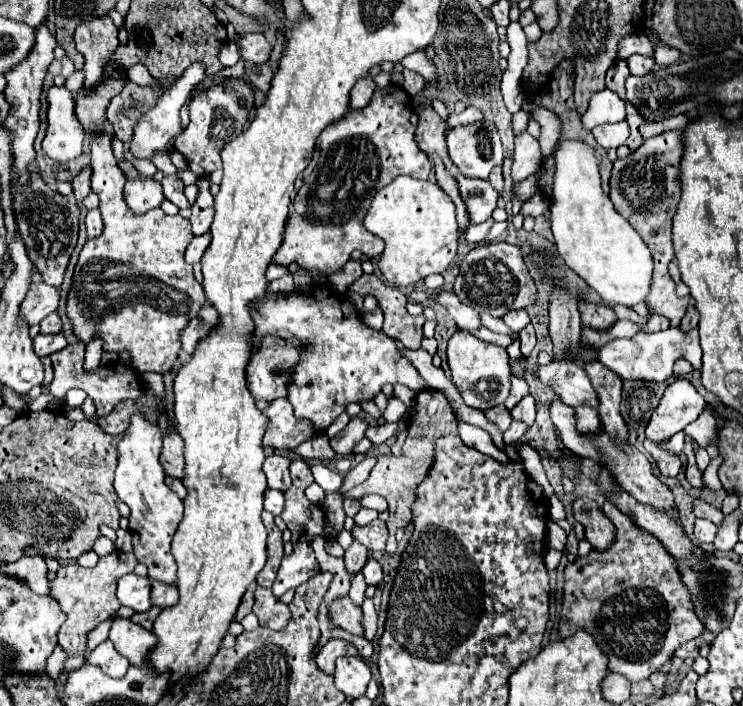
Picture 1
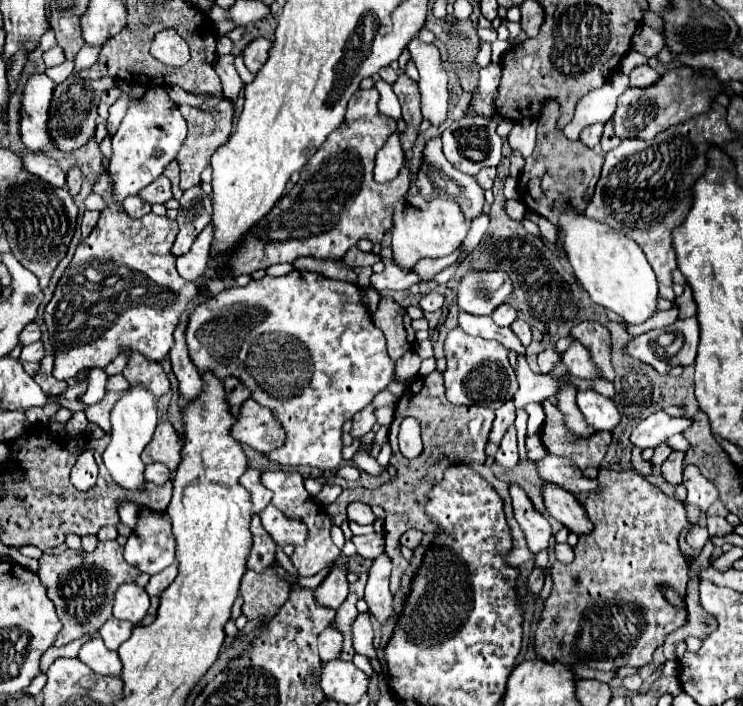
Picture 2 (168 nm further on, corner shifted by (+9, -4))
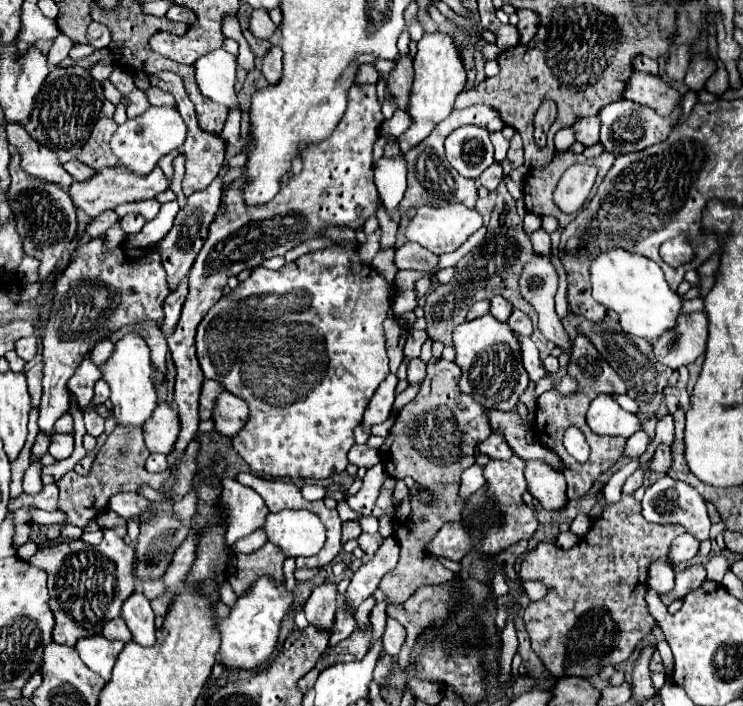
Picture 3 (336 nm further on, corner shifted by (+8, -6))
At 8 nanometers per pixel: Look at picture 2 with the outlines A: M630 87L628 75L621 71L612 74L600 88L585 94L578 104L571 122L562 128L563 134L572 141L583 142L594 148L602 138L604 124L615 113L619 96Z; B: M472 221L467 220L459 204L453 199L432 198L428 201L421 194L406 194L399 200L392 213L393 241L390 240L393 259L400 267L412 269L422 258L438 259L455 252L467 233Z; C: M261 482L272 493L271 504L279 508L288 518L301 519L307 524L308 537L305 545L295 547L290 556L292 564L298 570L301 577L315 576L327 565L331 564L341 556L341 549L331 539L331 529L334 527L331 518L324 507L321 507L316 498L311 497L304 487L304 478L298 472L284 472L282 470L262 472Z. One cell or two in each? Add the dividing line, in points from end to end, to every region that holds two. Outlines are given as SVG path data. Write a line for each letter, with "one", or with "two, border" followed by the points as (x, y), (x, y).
A: two, border (603, 125), (601, 123), (587, 125), (579, 133), (580, 140)
B: one
C: one

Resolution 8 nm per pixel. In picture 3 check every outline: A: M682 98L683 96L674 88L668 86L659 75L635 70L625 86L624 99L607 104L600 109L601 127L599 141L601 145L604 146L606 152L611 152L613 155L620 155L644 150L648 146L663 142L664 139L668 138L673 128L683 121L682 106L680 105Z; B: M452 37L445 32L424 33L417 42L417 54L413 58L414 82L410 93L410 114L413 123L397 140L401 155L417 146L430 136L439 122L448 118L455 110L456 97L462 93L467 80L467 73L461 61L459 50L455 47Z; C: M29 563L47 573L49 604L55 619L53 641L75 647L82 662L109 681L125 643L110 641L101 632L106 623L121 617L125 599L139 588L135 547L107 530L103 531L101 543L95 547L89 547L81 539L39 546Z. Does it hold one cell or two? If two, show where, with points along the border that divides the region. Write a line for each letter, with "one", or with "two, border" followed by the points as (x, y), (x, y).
A: two, border (624, 99), (629, 98), (649, 105), (660, 114), (669, 114), (679, 104)
B: one
C: two, border (100, 633), (82, 637), (75, 646)

